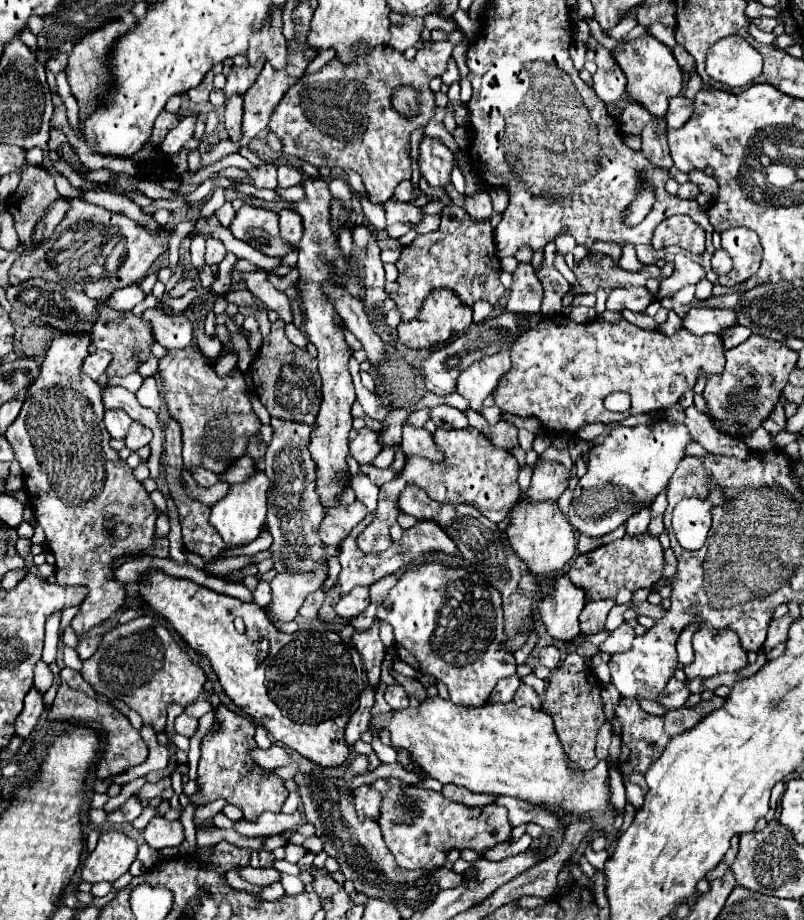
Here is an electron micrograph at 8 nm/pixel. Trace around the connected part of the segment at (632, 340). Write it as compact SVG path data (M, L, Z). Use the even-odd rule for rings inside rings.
M555 314L545 318L541 326L527 330L511 348L511 368L505 378L497 384L493 392L495 404L517 416L537 416L537 420L551 432L569 432L575 434L581 426L591 422L615 422L631 414L657 412L671 408L687 390L691 390L701 376L709 380L715 374L721 374L725 366L723 344L717 334L693 336L687 330L679 330L673 336L665 336L659 330L641 330L627 320L609 324L601 318L585 324L577 324L567 316ZM611 392L627 392L631 396L631 408L623 414L609 412L603 406L603 400Z

